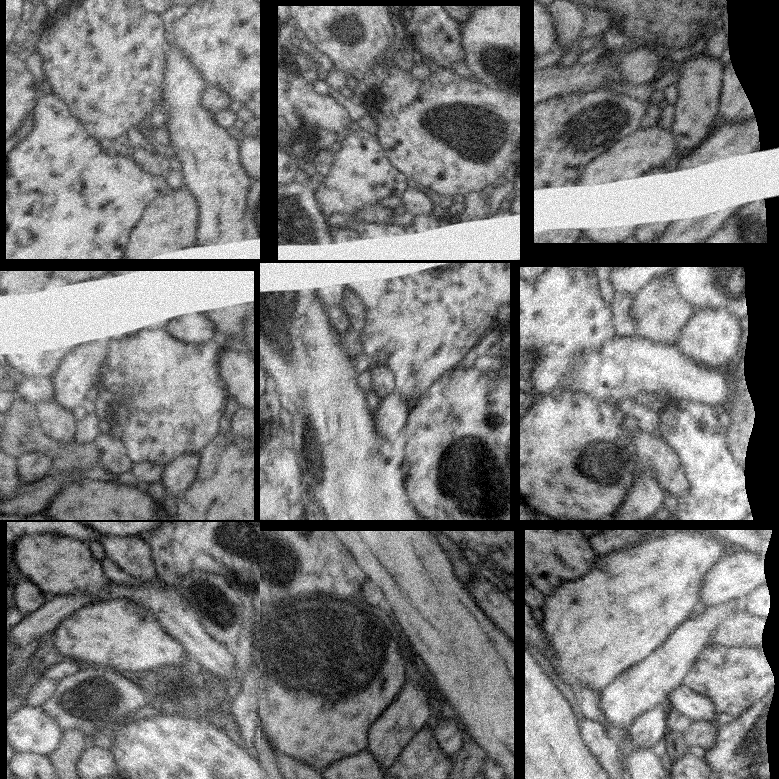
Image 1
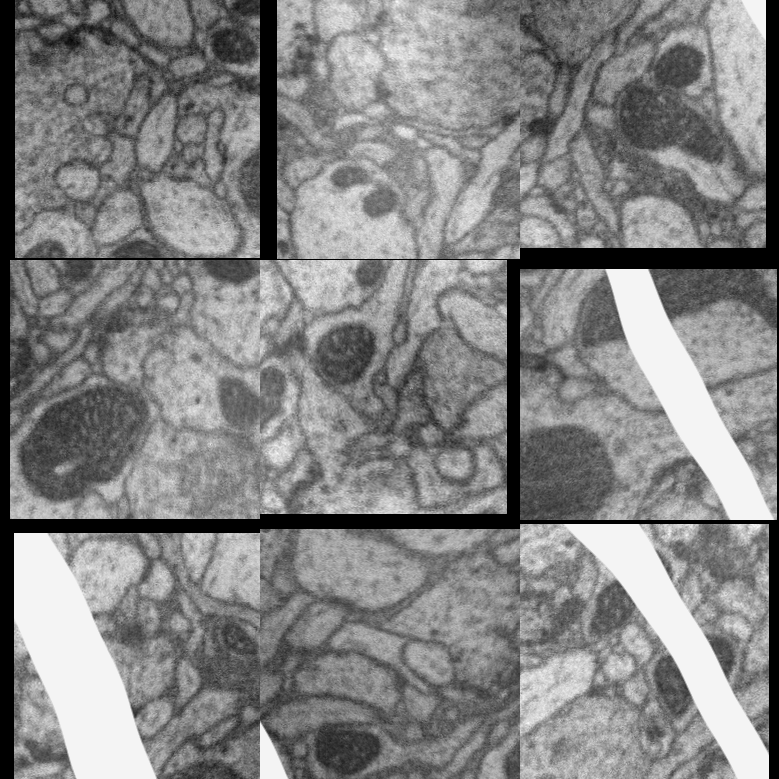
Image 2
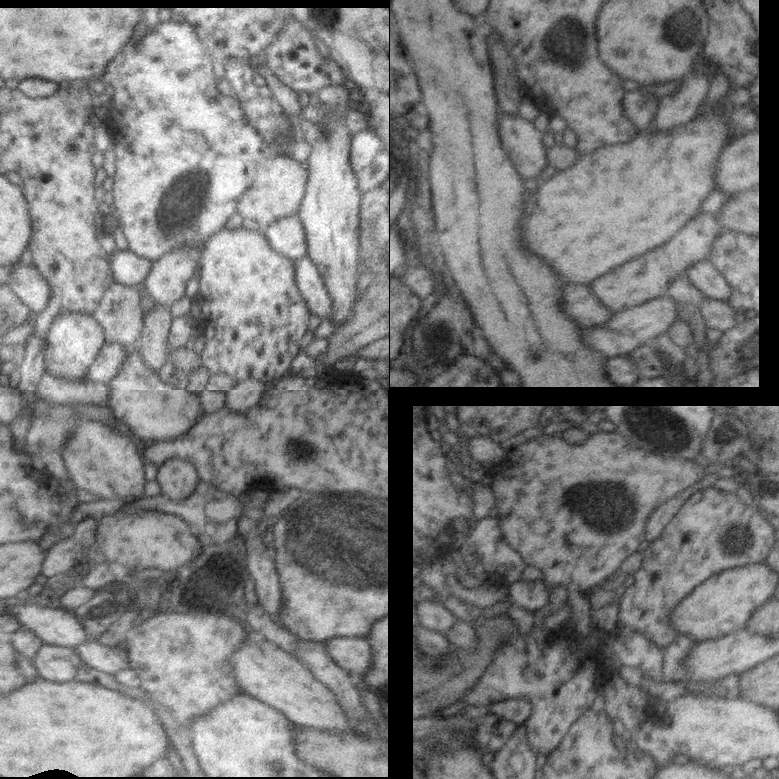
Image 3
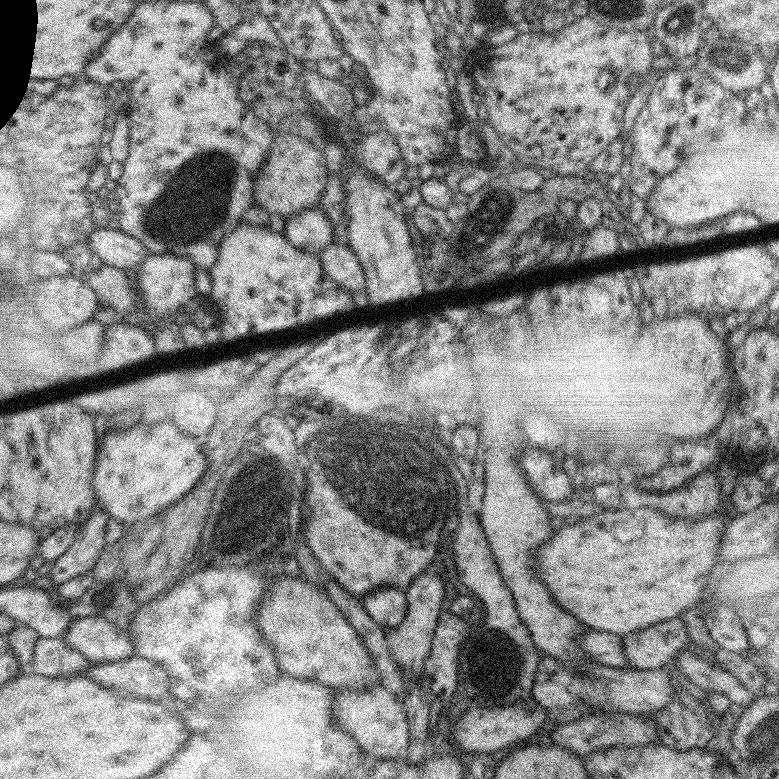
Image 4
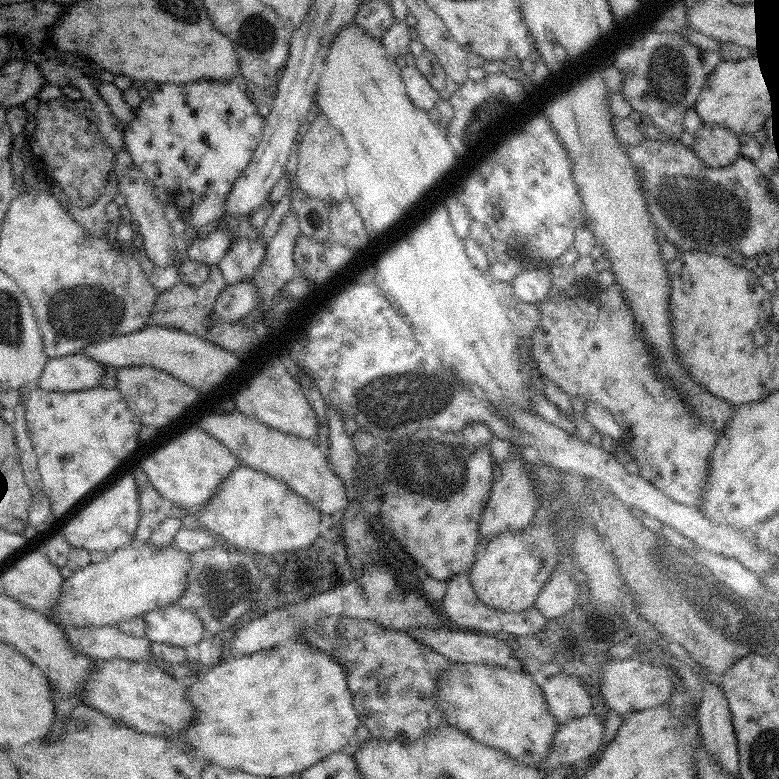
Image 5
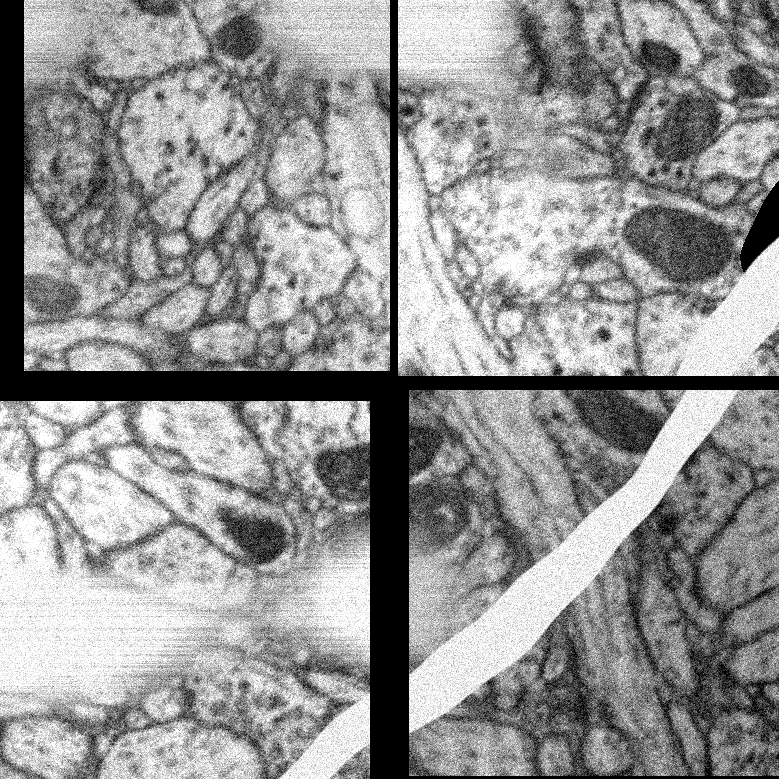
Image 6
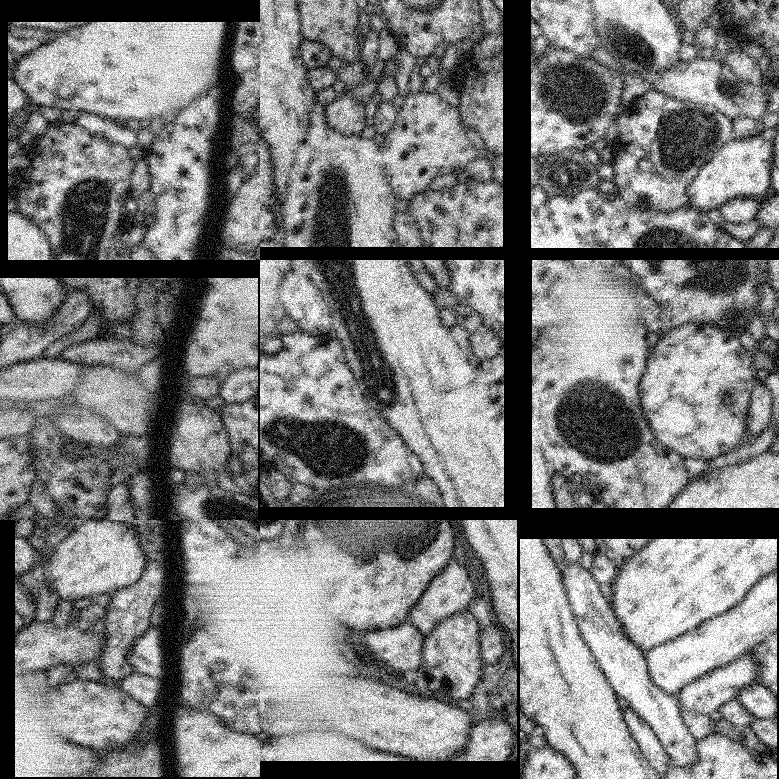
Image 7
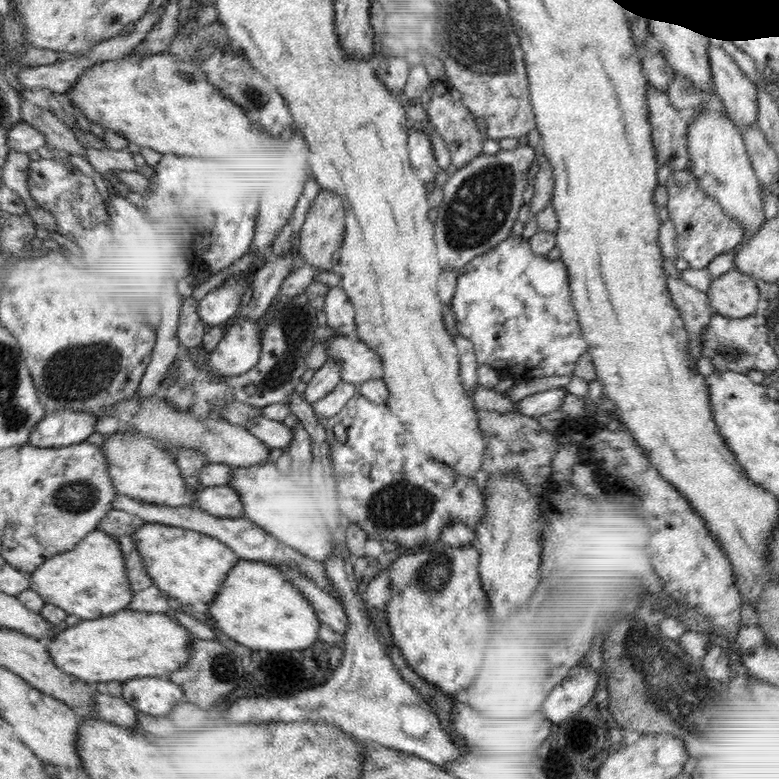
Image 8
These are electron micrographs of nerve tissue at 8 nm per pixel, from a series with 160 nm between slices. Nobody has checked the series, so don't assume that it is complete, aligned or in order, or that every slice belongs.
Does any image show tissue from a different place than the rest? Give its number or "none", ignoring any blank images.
2

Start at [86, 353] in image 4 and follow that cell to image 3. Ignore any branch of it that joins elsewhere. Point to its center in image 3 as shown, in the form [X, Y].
[111, 359]

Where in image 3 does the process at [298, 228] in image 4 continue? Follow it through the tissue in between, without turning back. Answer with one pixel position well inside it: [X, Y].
[287, 237]

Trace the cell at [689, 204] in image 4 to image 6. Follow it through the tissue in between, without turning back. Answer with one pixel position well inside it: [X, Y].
[742, 151]

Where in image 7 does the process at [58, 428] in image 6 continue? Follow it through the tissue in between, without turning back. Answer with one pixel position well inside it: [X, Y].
[82, 425]

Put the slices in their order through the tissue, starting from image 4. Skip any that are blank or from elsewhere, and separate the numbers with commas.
4, 3, 1, 7, 6, 5, 8

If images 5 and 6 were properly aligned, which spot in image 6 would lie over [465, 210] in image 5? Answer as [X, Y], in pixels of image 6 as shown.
[465, 253]

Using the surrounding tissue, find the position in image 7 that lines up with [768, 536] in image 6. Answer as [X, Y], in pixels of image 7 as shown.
[706, 557]

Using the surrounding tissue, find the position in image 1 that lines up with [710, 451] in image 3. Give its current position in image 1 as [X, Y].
[546, 54]

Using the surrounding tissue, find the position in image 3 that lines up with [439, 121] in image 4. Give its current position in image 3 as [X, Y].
[432, 529]

